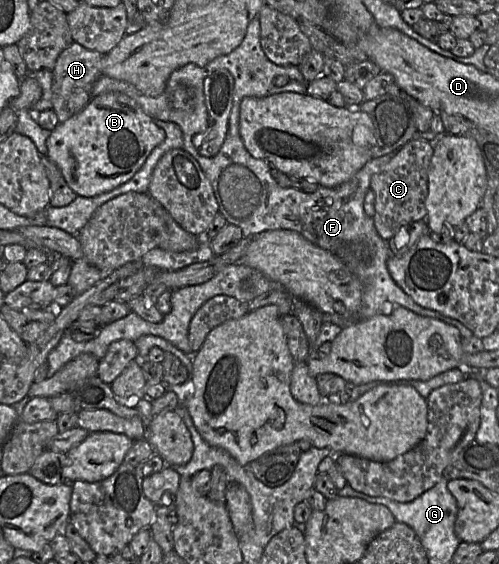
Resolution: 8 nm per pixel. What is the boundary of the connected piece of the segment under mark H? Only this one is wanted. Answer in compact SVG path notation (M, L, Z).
M73 42L58 56L54 68L52 82L52 110L60 123L80 112L92 99L92 88L102 76L102 60L104 55L88 50L77 42Z

